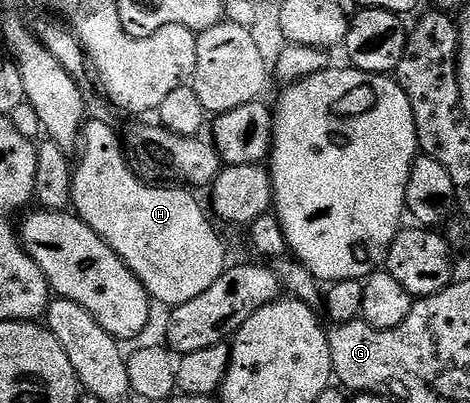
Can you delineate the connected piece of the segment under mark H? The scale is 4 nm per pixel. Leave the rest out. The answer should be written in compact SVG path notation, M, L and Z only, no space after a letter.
M93 119L86 120L85 127L81 130L81 140L79 142L79 154L80 153L81 162L79 160L76 162L73 171L72 208L75 210L76 216L80 217L82 221L86 221L91 227L91 231L95 231L95 235L99 235L103 238L111 247L111 251L115 251L115 255L119 255L119 259L123 259L125 266L136 275L139 279L139 283L143 283L143 287L156 304L176 307L183 303L191 303L191 299L203 295L203 291L207 291L211 287L211 283L215 283L220 279L221 274L224 273L227 268L227 262L225 262L225 245L221 242L220 235L213 230L214 222L211 220L206 206L204 209L191 194L184 193L181 189L156 189L153 185L144 185L144 183L136 177L138 174L135 172L134 166L130 162L126 150L123 148L123 141L119 136L119 133L117 137L116 131L105 121L93 121Z

